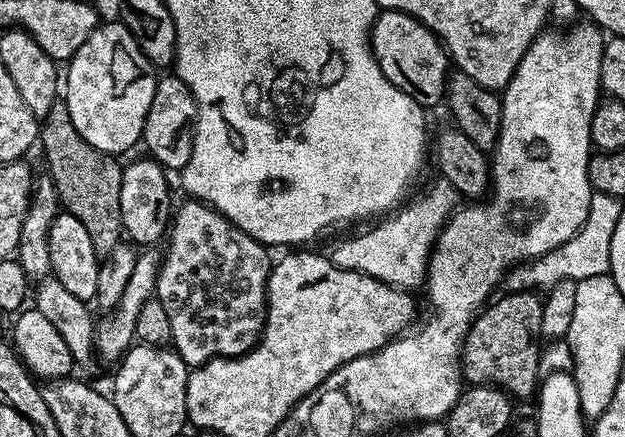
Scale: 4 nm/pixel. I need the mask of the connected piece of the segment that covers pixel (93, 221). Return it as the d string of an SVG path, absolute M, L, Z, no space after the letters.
M56 100L53 108L49 108L49 112L41 119L38 145L43 146L46 173L55 182L62 209L77 216L77 220L85 224L93 240L93 248L100 256L113 252L113 248L121 245L125 238L121 224L123 166L120 159L93 148L93 144L89 144L89 140L77 132L73 116L69 116L69 108L63 100Z

